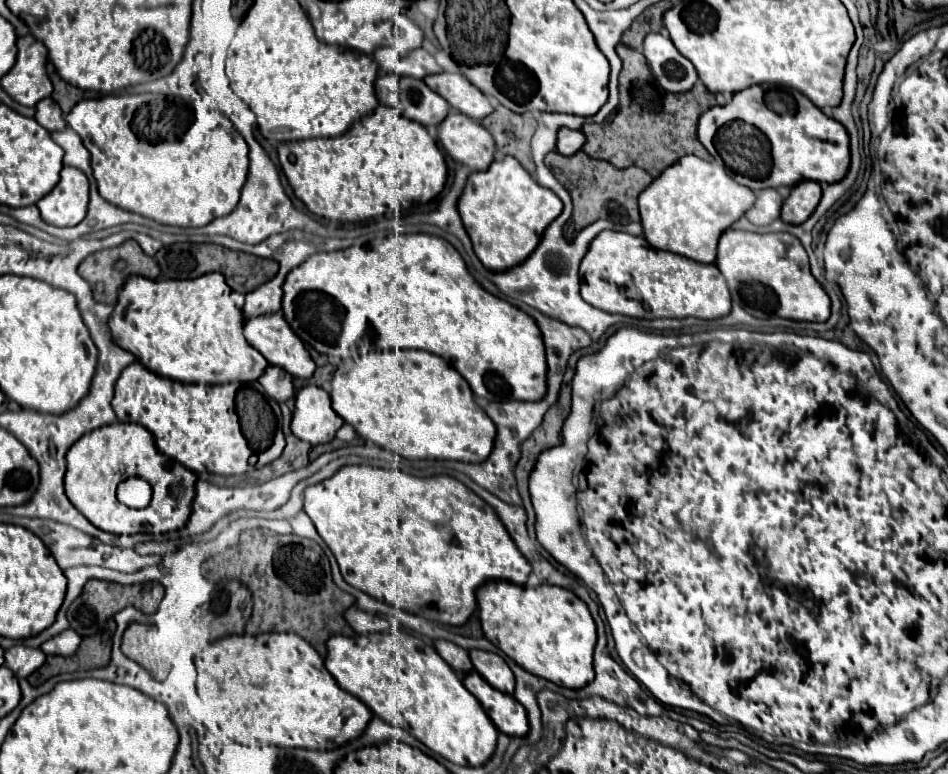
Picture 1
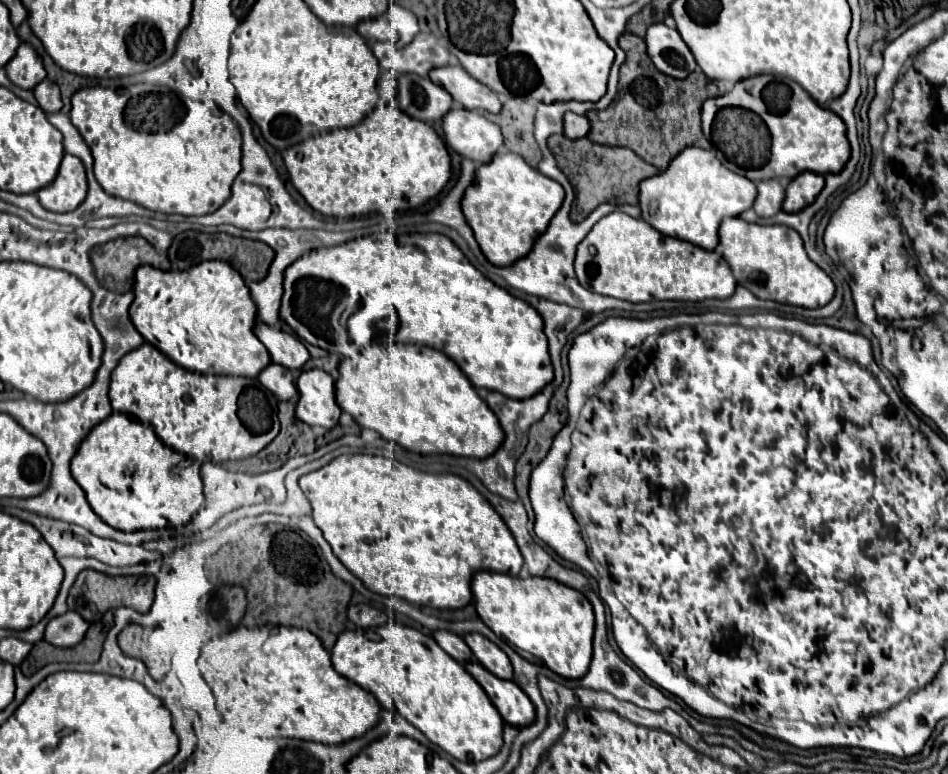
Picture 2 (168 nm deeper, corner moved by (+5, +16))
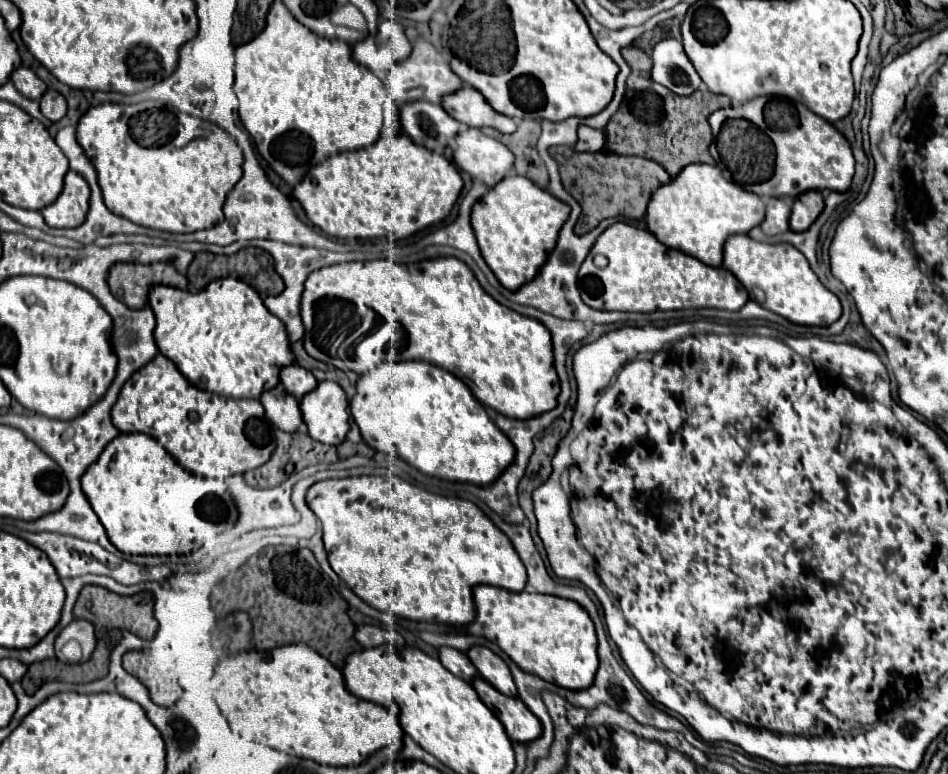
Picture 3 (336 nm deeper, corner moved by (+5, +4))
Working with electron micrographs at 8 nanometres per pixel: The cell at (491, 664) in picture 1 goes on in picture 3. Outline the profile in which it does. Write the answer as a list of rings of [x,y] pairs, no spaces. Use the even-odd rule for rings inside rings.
[[[472,646],[466,654],[472,660],[472,664],[478,668],[478,672],[484,680],[488,680],[502,694],[516,696],[516,686],[514,686],[512,674],[510,674],[506,662],[498,654],[494,654],[490,648],[484,648],[484,646]]]

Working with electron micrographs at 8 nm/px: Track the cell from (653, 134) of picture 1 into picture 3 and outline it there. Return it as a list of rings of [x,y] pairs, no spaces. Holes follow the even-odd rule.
[[[634,46],[622,48],[622,56],[632,68],[632,72],[626,80],[626,96],[622,108],[618,108],[618,112],[610,118],[610,122],[604,128],[606,150],[610,148],[610,152],[614,154],[630,154],[656,160],[658,164],[662,164],[662,168],[666,168],[666,172],[672,178],[692,162],[714,164],[714,158],[708,152],[708,146],[712,142],[708,116],[714,110],[722,108],[726,104],[726,98],[716,96],[704,88],[684,98],[660,84],[656,96],[656,84],[650,78],[652,58]]]

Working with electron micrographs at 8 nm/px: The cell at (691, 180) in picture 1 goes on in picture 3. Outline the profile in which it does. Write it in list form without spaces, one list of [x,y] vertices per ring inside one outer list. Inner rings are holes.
[[[710,164],[686,166],[670,184],[658,188],[650,198],[646,222],[648,230],[664,244],[696,256],[708,266],[722,264],[724,240],[732,234],[746,234],[764,220],[764,202],[760,196],[724,180],[722,172]]]

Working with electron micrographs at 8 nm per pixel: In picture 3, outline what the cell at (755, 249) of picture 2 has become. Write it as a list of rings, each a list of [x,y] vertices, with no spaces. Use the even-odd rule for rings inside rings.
[[[746,234],[730,236],[724,244],[722,266],[730,270],[738,282],[748,290],[750,300],[758,302],[770,312],[784,316],[794,324],[830,326],[842,314],[836,294],[832,294],[812,272],[808,260],[792,244],[766,244],[748,238]]]

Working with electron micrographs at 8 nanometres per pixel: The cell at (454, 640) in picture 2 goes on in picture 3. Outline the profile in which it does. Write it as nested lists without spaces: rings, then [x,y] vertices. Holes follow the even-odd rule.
[[[448,646],[440,648],[440,662],[454,676],[458,676],[458,678],[462,678],[466,682],[470,682],[470,680],[474,680],[478,676],[478,670],[474,668],[474,664],[470,664],[468,656],[464,652],[460,652],[460,650],[454,650],[454,648],[448,648]]]

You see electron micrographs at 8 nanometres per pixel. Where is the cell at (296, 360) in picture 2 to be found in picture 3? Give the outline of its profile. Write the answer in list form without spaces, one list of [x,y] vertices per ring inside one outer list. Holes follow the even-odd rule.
[[[290,364],[290,366],[284,366],[280,370],[280,382],[282,386],[286,388],[288,394],[296,396],[296,400],[302,400],[304,394],[308,394],[310,390],[316,388],[316,378],[310,370],[298,366],[298,364]]]

